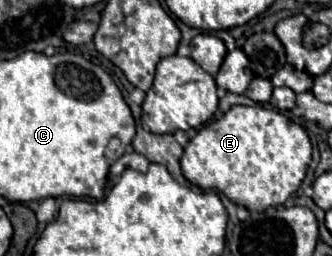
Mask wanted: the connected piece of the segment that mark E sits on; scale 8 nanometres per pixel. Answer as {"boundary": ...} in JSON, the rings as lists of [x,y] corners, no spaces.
{"boundary":[[[232,106],[222,118],[208,122],[198,130],[198,134],[186,144],[184,154],[180,158],[184,178],[204,190],[220,190],[234,204],[240,204],[248,210],[264,212],[270,206],[284,204],[300,186],[306,176],[306,168],[310,164],[312,144],[306,130],[284,114],[276,110],[268,110],[262,106]]]}

